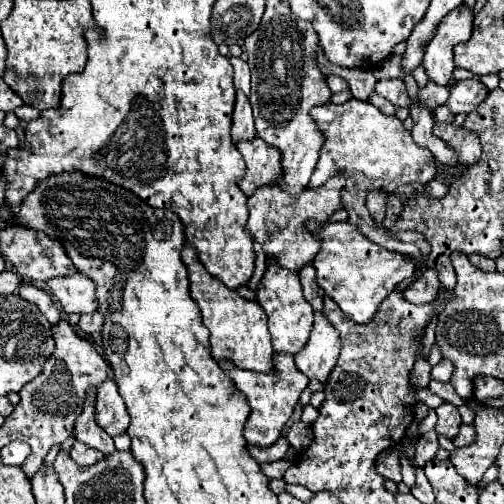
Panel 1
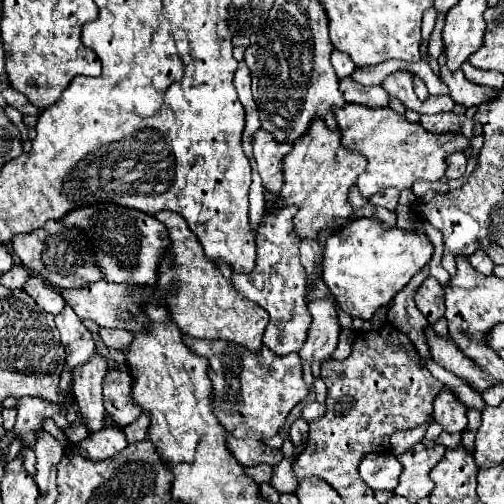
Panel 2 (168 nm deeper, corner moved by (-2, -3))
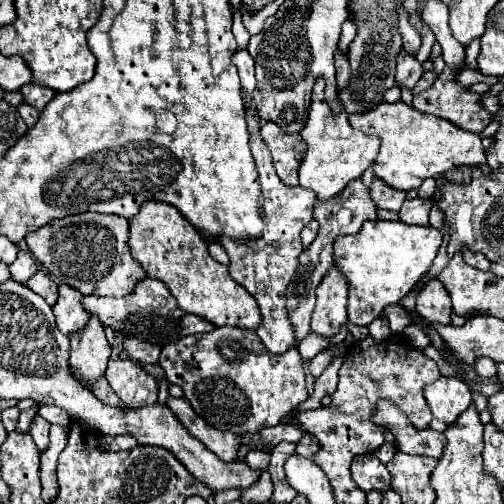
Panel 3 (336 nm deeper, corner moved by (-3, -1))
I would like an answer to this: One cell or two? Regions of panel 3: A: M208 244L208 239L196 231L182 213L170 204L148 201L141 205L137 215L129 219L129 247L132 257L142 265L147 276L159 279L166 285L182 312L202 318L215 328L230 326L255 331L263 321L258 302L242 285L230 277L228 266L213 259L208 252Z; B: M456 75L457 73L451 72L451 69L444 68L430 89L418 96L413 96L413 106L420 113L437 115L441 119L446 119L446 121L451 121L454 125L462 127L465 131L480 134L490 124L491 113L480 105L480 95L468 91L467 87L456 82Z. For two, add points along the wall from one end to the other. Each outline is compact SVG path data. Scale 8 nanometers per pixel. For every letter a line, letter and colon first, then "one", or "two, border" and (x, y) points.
A: one
B: one

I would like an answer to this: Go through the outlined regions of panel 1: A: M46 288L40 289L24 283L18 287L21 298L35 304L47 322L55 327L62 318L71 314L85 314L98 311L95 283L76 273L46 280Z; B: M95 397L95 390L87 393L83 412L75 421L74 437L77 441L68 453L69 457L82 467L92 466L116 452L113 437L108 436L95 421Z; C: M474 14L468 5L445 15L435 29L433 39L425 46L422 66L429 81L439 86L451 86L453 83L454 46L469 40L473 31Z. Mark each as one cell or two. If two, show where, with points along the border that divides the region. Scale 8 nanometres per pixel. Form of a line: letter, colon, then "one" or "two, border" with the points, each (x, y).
A: two, border (47, 290), (57, 302), (64, 314)
B: two, border (77, 441), (100, 451), (103, 457)
C: one

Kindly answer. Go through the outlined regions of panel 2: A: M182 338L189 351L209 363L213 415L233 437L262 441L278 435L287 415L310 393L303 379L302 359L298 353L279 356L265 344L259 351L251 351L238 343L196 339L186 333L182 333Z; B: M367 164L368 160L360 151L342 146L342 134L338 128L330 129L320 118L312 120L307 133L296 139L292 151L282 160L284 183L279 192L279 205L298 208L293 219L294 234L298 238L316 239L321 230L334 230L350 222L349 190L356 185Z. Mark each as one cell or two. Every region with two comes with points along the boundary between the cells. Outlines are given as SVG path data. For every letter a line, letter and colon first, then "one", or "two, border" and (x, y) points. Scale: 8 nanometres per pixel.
A: one
B: one

